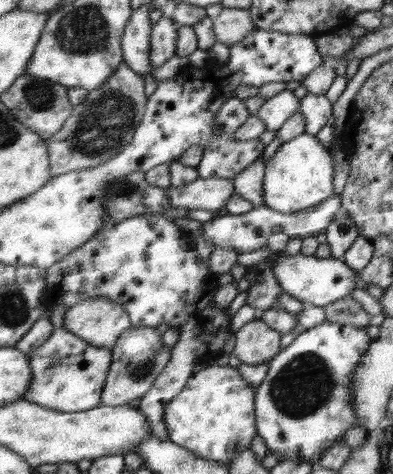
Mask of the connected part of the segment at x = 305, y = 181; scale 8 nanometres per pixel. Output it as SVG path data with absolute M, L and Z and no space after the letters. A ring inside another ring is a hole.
M305 132L284 143L265 164L263 206L281 213L301 212L334 194L334 161L313 134Z

